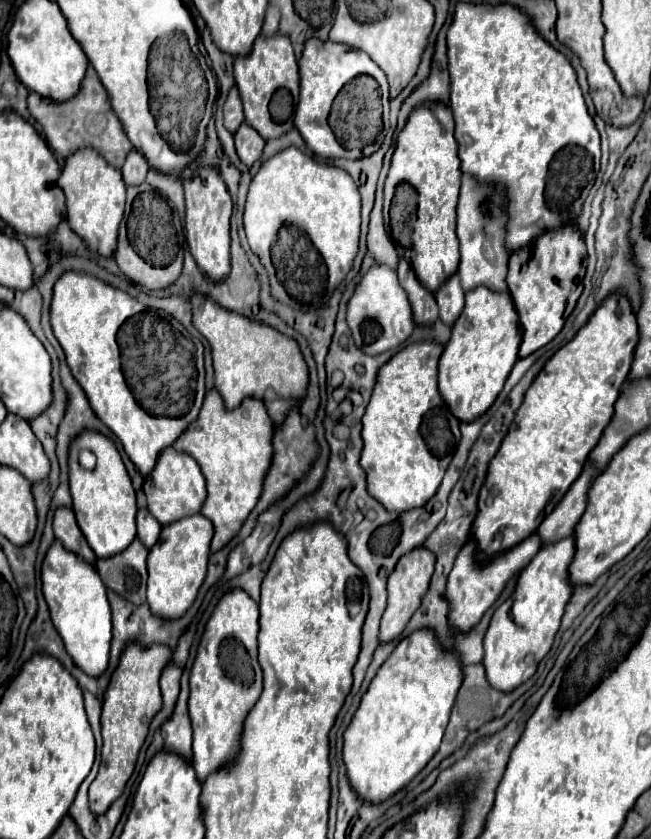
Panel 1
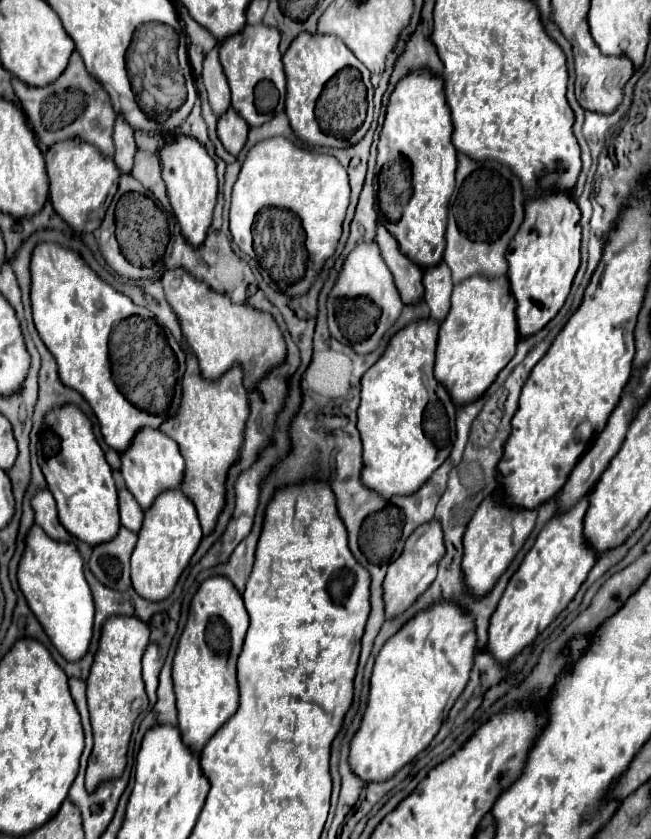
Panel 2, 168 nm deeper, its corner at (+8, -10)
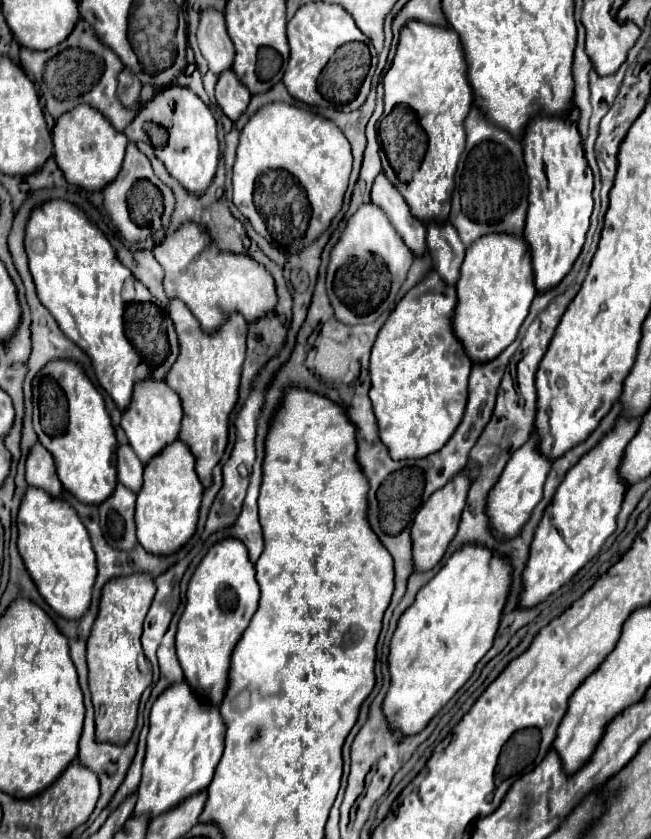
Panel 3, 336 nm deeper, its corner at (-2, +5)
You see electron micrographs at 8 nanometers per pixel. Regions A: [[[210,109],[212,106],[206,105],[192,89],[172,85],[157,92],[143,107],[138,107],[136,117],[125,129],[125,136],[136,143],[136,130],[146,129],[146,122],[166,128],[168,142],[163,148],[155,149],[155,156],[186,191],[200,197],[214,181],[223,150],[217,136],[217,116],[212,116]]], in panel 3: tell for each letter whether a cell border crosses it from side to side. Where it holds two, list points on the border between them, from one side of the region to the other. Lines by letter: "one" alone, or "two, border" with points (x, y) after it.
A: one

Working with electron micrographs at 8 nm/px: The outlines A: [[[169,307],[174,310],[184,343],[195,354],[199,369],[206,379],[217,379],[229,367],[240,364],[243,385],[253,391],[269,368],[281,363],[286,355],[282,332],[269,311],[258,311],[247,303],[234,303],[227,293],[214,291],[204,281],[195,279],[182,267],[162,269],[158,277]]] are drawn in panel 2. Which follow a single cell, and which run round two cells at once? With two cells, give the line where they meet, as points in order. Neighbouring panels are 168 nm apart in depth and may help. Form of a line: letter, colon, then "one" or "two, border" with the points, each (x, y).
A: one

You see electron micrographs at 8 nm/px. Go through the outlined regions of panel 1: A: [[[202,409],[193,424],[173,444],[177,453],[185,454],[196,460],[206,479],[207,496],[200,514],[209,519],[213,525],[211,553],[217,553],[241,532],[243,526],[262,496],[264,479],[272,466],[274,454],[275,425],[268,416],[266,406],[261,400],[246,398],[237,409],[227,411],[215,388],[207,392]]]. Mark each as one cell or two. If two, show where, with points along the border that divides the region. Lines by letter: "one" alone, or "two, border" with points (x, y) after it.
A: one

